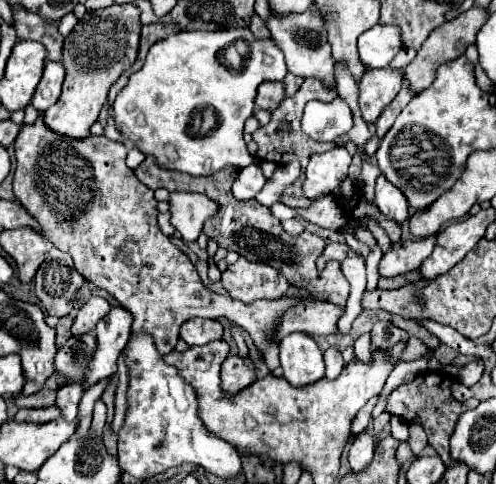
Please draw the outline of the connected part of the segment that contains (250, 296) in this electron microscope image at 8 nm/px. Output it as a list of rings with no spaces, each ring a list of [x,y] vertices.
[[[239,257],[221,273],[221,283],[229,295],[243,303],[253,303],[257,299],[279,299],[287,293],[287,279],[265,263],[251,263]]]

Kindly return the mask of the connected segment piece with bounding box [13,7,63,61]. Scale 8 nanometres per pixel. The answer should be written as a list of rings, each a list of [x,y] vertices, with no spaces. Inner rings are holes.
[[[15,7],[13,9],[13,17],[15,17],[15,25],[13,27],[17,31],[17,39],[19,41],[23,41],[23,39],[39,41],[49,51],[49,61],[59,61],[61,59],[63,37],[57,31],[57,23],[49,25],[37,13],[25,11],[23,7]]]

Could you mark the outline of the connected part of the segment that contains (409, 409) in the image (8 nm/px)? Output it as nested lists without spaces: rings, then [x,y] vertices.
[[[425,373],[425,375],[417,375],[413,381],[399,385],[387,399],[387,411],[391,415],[397,415],[405,421],[413,421],[419,419],[419,423],[423,425],[427,437],[429,437],[429,445],[437,451],[439,457],[443,457],[445,461],[449,459],[449,439],[453,433],[453,427],[457,423],[457,417],[467,411],[467,409],[475,409],[479,405],[479,401],[471,399],[465,403],[457,403],[451,397],[451,379],[445,379],[439,373]]]

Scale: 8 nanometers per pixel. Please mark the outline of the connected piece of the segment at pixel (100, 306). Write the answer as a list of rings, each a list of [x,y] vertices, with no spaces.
[[[91,297],[77,313],[73,325],[71,325],[71,335],[79,337],[83,333],[91,333],[99,319],[103,319],[109,313],[111,305],[103,297]]]

